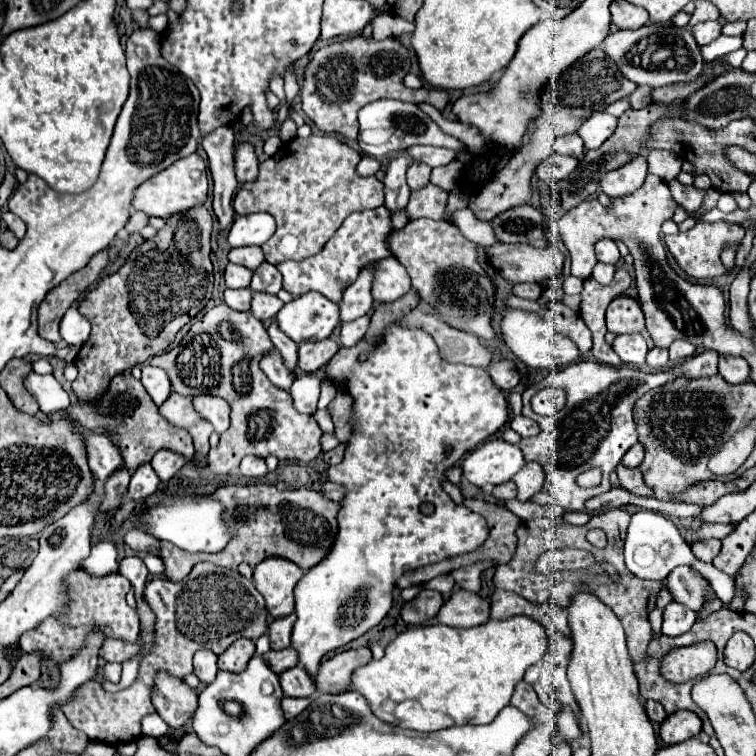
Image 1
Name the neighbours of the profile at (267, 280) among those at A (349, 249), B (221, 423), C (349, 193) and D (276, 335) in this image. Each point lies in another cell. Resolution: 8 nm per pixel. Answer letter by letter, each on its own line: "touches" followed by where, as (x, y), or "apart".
A: touches (280, 274)
B: apart
C: touches (270, 263)
D: apart

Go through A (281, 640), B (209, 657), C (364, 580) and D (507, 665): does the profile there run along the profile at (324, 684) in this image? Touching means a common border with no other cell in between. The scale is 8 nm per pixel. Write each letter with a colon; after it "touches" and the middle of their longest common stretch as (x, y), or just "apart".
A: apart
B: apart
C: touches (318, 669)
D: touches (355, 670)

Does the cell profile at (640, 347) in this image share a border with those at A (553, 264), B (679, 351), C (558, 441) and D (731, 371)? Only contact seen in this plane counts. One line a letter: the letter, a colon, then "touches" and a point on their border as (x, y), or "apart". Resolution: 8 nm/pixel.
A: apart
B: apart
C: touches (633, 366)
D: apart

